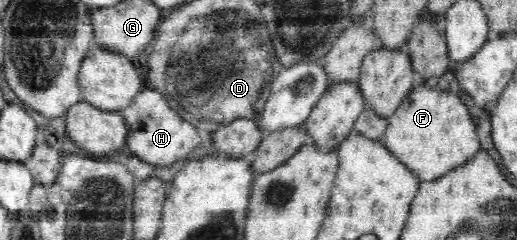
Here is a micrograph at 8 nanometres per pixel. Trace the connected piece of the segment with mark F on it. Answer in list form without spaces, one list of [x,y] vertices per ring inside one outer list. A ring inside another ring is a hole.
[[[425,82],[416,89],[410,90],[400,106],[388,118],[388,127],[380,137],[383,146],[395,154],[395,158],[401,160],[413,174],[419,176],[422,182],[432,182],[434,179],[441,178],[454,167],[462,166],[465,162],[471,161],[480,151],[481,144],[479,136],[471,114],[463,100],[455,92],[431,86],[431,82]]]

